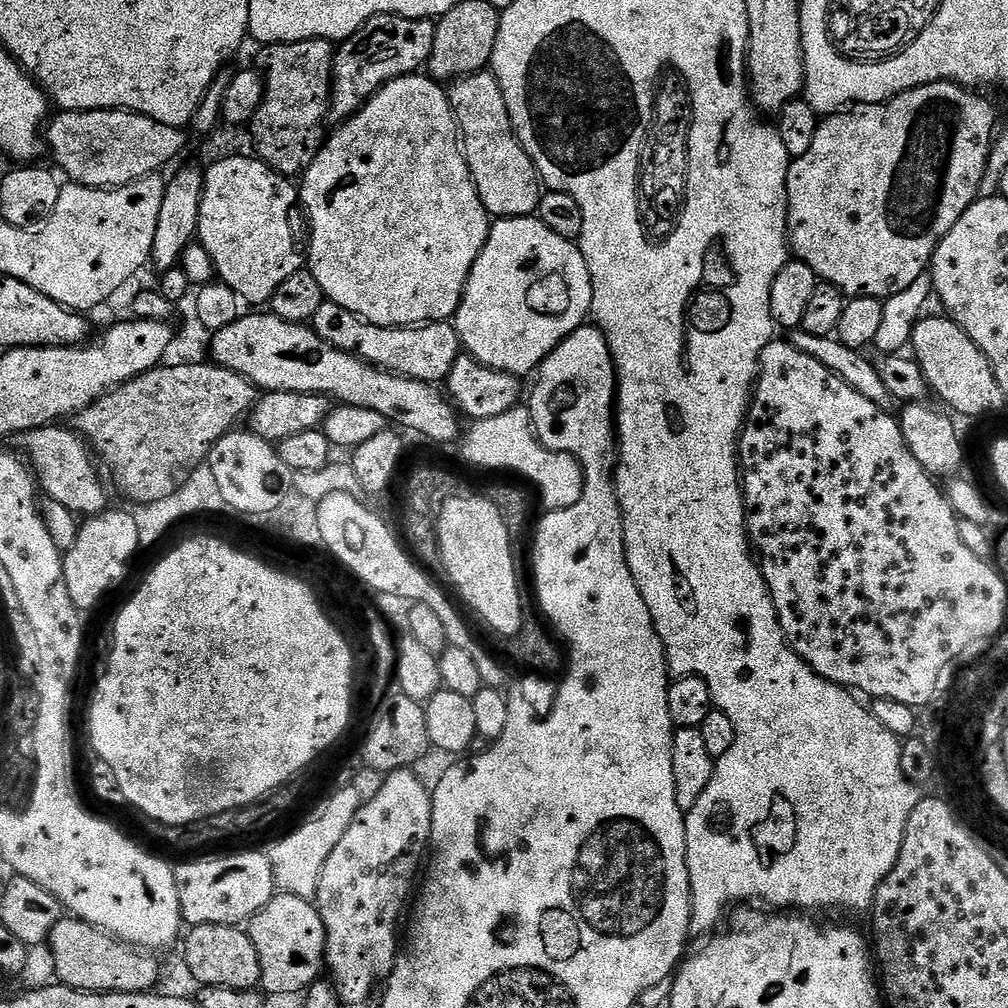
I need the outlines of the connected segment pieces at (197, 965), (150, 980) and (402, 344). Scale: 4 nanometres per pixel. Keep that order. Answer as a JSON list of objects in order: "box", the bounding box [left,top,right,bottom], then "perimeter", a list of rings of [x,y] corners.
[{"box":[182,924,260,990],"perimeter":[[[198,924],[192,932],[183,937],[184,954],[182,960],[201,986],[226,986],[246,990],[255,989],[260,982],[260,963],[258,950],[250,942],[247,931],[234,924]]]},{"box":[46,920,162,992],"perimeter":[[[60,920],[49,934],[46,948],[52,951],[55,979],[80,992],[147,992],[157,987],[162,976],[162,965],[152,957],[155,955],[113,938],[85,920]]]},{"box":[310,302,462,381],"perimeter":[[[325,302],[310,324],[318,335],[335,348],[341,348],[343,352],[355,352],[381,368],[399,372],[402,376],[413,376],[415,380],[447,381],[454,362],[462,355],[460,335],[448,322],[406,328],[377,328],[354,318],[352,312],[342,306]]]}]

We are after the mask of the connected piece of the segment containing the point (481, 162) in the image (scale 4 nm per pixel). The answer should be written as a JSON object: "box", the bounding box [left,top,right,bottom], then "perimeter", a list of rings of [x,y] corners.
{"box":[448,70,542,218],"perimeter":[[[488,70],[463,77],[451,85],[448,100],[456,116],[464,161],[472,172],[472,181],[484,204],[484,212],[492,218],[533,215],[540,207],[542,181],[512,129],[498,78]]]}

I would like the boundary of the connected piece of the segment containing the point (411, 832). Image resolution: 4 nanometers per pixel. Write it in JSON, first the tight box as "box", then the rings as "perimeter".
{"box":[314,770,432,1005],"perimeter":[[[397,770],[387,773],[383,777],[384,780],[380,784],[380,789],[373,794],[372,797],[365,799],[361,803],[360,808],[356,812],[356,816],[350,822],[350,826],[346,830],[346,834],[342,834],[342,842],[338,842],[338,846],[334,846],[334,850],[330,854],[330,858],[326,858],[326,866],[322,868],[320,875],[319,888],[316,891],[316,899],[314,901],[317,910],[322,918],[322,926],[326,930],[326,946],[324,947],[324,959],[326,961],[327,971],[332,971],[330,977],[331,983],[334,985],[336,992],[344,1001],[345,1005],[360,1004],[372,991],[376,988],[376,983],[387,981],[388,976],[392,973],[392,968],[396,964],[398,955],[398,940],[396,944],[396,931],[400,928],[400,915],[404,912],[404,907],[413,899],[412,887],[417,887],[418,876],[416,880],[416,871],[421,871],[422,865],[426,860],[426,853],[430,848],[432,839],[432,794],[429,785],[424,785],[418,777],[412,773],[412,770]]]}

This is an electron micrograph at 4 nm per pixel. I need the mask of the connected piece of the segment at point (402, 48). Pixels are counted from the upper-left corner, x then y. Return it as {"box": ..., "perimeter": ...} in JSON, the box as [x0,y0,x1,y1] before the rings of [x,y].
{"box":[331,16,436,122],"perimeter":[[[374,16],[367,24],[363,24],[349,40],[339,45],[336,53],[336,65],[332,71],[331,119],[333,121],[336,119],[336,122],[352,119],[382,85],[389,84],[399,76],[419,73],[432,56],[435,33],[436,24],[433,21],[411,20],[401,16]]]}

